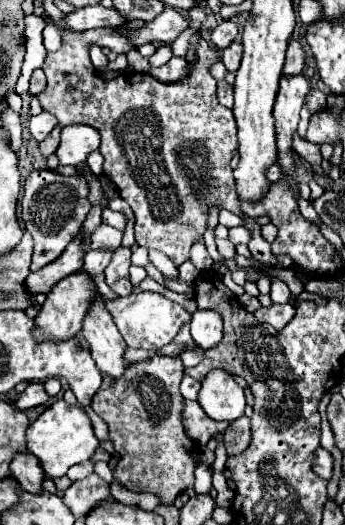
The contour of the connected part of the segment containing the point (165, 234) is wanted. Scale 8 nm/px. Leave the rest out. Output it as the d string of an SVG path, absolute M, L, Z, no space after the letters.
M114 27L97 28L90 33L66 33L60 51L48 53L44 63L44 73L48 79L46 89L38 95L44 111L52 113L58 123L64 125L90 125L100 131L102 143L100 153L104 149L104 175L116 185L118 195L132 207L136 215L136 243L148 249L158 249L166 253L176 265L182 265L190 259L190 247L204 237L208 227L208 211L212 207L228 209L244 219L244 227L252 233L250 253L262 263L270 263L278 267L274 255L270 251L270 243L260 235L260 223L250 219L240 211L240 203L236 199L236 185L232 177L230 159L238 147L236 141L236 125L234 113L222 107L216 99L216 79L210 75L210 67L220 61L218 49L204 37L198 39L196 59L188 63L188 77L176 83L160 83L148 73L130 73L118 75L114 79L104 79L94 71L90 61L90 47L109 46L111 51L127 53L134 48L127 37L114 31Z

